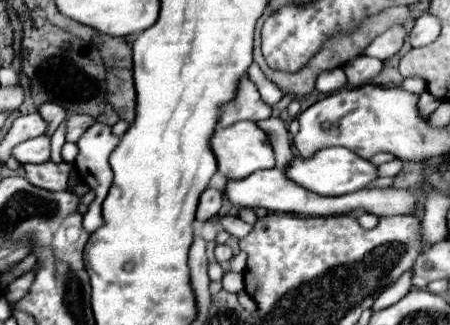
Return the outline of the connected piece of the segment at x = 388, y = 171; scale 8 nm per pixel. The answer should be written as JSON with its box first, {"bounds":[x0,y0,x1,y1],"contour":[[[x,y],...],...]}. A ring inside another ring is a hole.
{"bounds":[378,159,403,177],"contour":[[[394,159],[388,163],[379,166],[378,176],[379,177],[392,177],[396,176],[402,169],[403,161],[399,159]]]}

